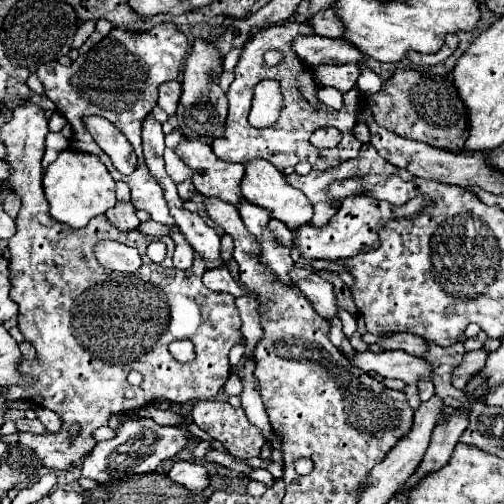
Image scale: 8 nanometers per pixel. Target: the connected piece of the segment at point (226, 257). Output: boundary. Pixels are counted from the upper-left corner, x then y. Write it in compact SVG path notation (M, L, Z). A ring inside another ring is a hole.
M222 235L222 245L220 245L220 255L222 255L222 261L228 265L232 261L232 249L234 249L234 243L232 243L232 237L230 235Z

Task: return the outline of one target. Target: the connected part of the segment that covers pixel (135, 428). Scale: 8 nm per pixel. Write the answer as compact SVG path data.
M130 419L118 431L116 437L110 441L100 441L96 447L86 455L82 463L82 477L94 479L96 483L110 483L124 477L152 473L164 459L174 457L184 445L188 437L182 427L162 427L152 419Z

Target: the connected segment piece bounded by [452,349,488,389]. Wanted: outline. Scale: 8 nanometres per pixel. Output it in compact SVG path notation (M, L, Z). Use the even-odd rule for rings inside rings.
M484 349L466 353L460 369L454 369L452 385L454 385L456 389L464 389L464 383L466 383L470 377L474 377L474 375L486 365L486 359L488 359L488 351L484 351Z

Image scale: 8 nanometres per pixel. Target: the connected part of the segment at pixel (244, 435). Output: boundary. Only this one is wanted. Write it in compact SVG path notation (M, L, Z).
M198 401L192 407L192 421L202 431L206 431L210 437L222 441L224 447L236 457L242 457L242 459L256 457L260 453L262 445L264 445L264 437L262 437L260 429L250 425L250 421L246 419L246 415L244 415L244 411L240 407L232 407L226 401Z

